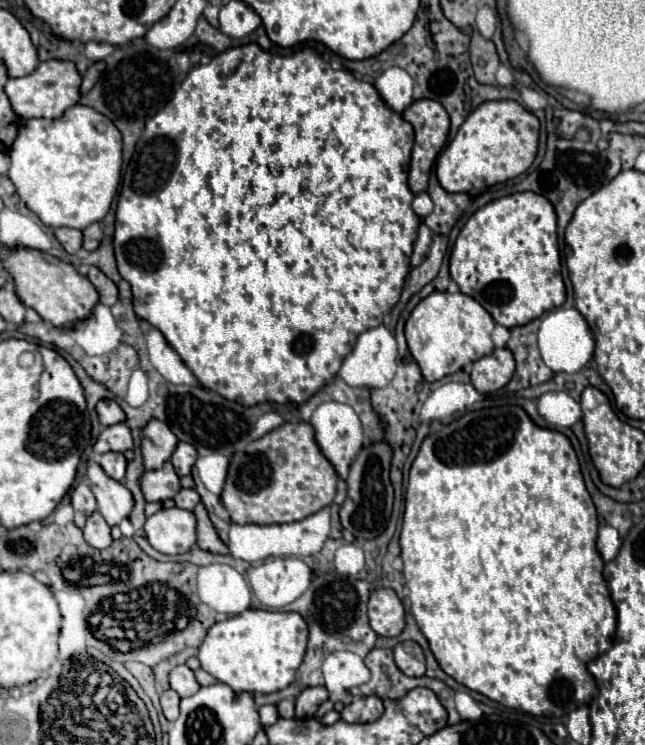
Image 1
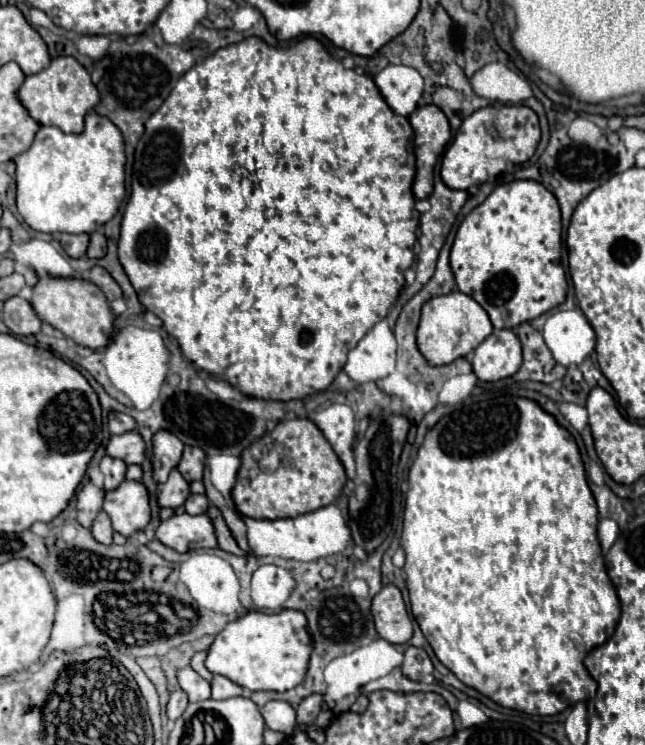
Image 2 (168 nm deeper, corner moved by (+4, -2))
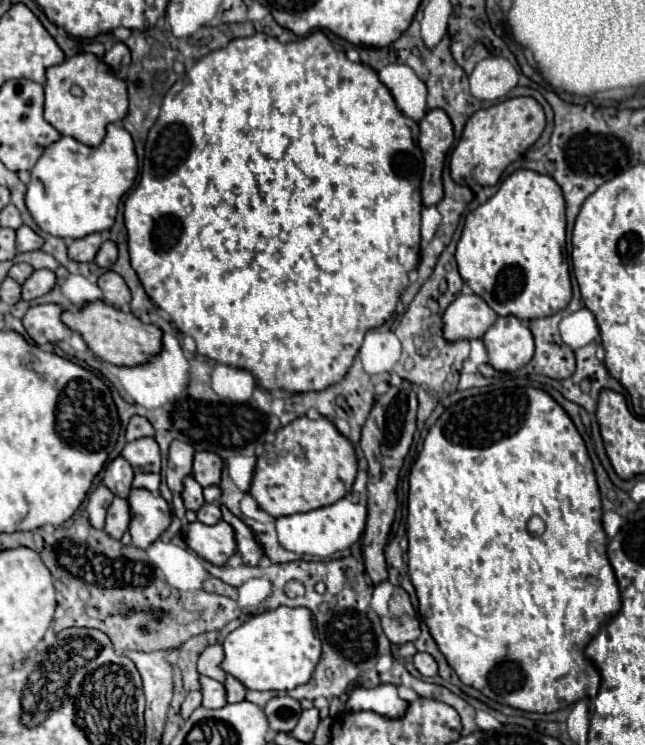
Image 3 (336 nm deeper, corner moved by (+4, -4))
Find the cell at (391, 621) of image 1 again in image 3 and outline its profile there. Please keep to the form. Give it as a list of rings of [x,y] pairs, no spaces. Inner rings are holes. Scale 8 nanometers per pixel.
[[[401,587],[393,589],[391,601],[389,601],[389,613],[385,617],[381,617],[381,627],[387,635],[387,639],[395,645],[411,643],[419,637],[419,633],[421,633],[419,621],[417,621],[415,609],[413,609],[405,589],[401,589]]]

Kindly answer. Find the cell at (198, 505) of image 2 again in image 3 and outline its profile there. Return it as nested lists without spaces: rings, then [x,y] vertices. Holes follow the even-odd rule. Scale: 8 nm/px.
[[[205,503],[205,505],[201,505],[201,509],[197,511],[197,519],[199,519],[201,523],[213,525],[215,521],[221,519],[221,511],[219,511],[219,507],[213,505],[213,503]]]

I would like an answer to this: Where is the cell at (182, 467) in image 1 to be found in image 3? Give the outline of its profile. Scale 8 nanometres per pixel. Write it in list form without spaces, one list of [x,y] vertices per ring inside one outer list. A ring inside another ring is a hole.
[[[199,451],[199,453],[195,453],[191,475],[201,487],[217,485],[219,477],[221,477],[221,467],[223,467],[221,457],[217,457],[215,453],[209,453],[209,451]]]

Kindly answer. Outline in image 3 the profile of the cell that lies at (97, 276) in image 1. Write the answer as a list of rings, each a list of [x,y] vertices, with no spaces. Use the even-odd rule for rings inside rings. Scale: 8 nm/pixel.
[[[105,271],[99,281],[97,281],[99,289],[103,291],[103,301],[113,305],[113,307],[125,307],[131,301],[131,293],[123,281],[123,277],[119,277],[115,271]]]

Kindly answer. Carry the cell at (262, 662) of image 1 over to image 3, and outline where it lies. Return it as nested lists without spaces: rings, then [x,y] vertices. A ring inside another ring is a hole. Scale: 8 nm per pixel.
[[[277,607],[273,611],[251,615],[241,627],[231,631],[223,641],[225,659],[221,661],[221,669],[241,681],[247,689],[257,691],[291,691],[311,679],[311,673],[321,655],[321,641],[313,627],[313,615],[305,607]]]

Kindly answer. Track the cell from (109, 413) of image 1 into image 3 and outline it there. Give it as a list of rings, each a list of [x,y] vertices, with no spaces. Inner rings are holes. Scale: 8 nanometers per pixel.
[[[135,415],[135,417],[129,419],[129,425],[125,429],[125,439],[135,441],[135,439],[141,439],[141,437],[153,437],[153,427],[145,417]]]

